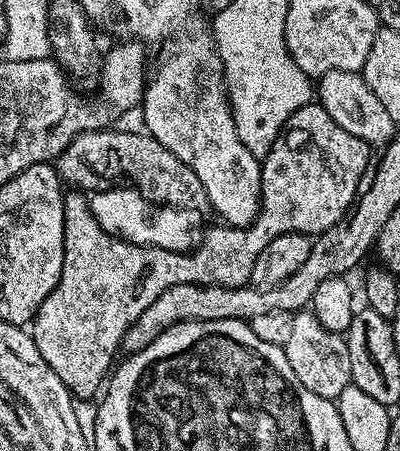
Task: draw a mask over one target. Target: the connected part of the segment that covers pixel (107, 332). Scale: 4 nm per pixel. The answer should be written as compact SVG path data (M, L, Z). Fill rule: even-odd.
M318 103L301 107L284 123L282 131L271 145L271 150L262 158L259 213L255 220L242 227L211 229L207 238L204 236L186 253L132 245L118 237L112 237L98 225L88 205L88 198L79 191L71 191L71 194L68 192L63 198L64 266L61 267L60 281L41 303L29 329L37 343L37 351L41 351L45 363L49 363L49 367L53 367L57 375L61 375L61 383L65 383L72 395L79 399L94 398L94 393L98 394L104 388L112 372L113 362L116 360L115 352L120 352L125 331L129 331L129 327L137 323L141 311L145 311L145 307L149 307L149 303L153 303L153 299L157 299L161 291L181 283L220 285L234 289L238 285L248 284L253 263L257 263L257 255L261 255L261 251L265 251L265 247L269 247L269 243L277 235L302 233L304 229L308 234L318 235L333 227L337 219L346 215L355 201L361 175L368 172L371 153L372 146L357 139L357 135L345 131L345 127L337 127L337 123L333 123L329 116L329 111L322 109Z

